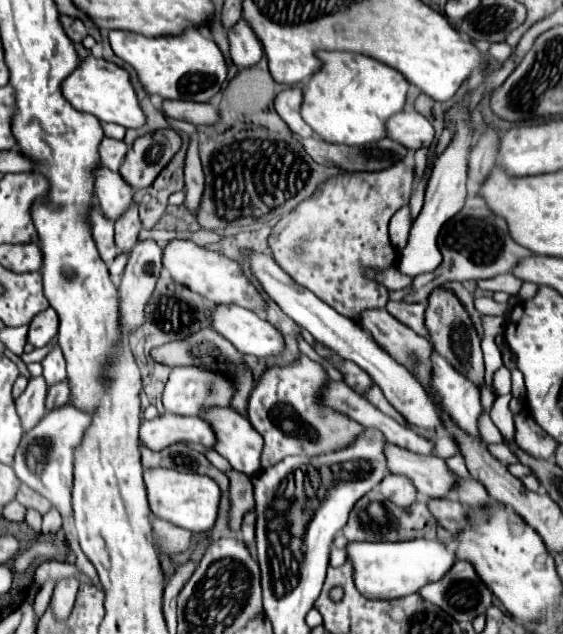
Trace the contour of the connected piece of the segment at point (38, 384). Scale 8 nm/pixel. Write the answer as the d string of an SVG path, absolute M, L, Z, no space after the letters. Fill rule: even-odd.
M38 376L28 382L28 388L16 400L16 412L22 420L24 432L34 428L34 424L38 424L38 420L42 420L42 416L46 414L46 406L44 406L46 392L48 392L46 380L42 376Z

